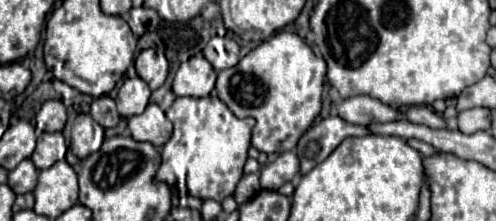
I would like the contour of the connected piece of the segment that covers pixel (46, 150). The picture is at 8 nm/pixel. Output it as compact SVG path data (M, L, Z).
M42 133L30 159L36 165L36 169L48 169L56 161L62 161L64 155L66 155L66 143L62 133Z

